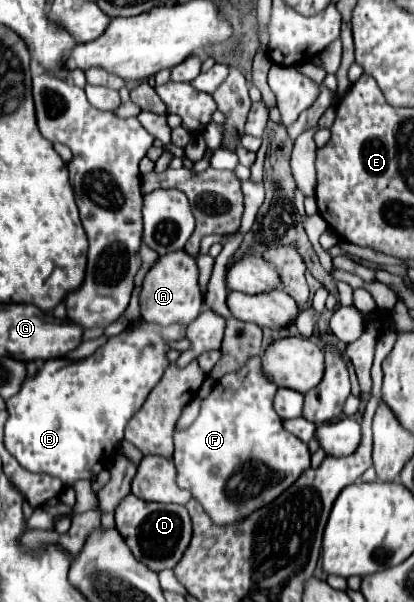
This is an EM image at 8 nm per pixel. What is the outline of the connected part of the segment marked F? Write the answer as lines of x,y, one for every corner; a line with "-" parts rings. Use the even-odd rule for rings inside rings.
253,357
241,371
229,373
219,379
211,395
203,399
199,417
187,429
175,433
173,463
177,469
177,485
181,489
187,489
193,499
201,503
215,525
225,527
239,523
249,513
277,499
281,491
289,489
297,481
297,477
305,469
309,469
311,455
307,445
281,427
281,419
273,409
275,391
277,385
265,379
261,371
261,357

